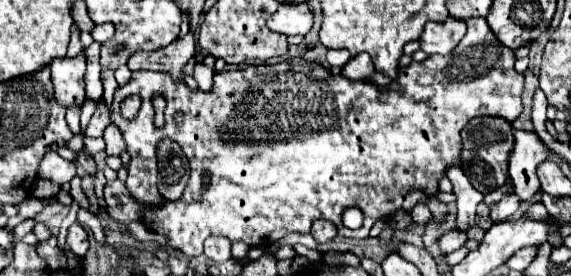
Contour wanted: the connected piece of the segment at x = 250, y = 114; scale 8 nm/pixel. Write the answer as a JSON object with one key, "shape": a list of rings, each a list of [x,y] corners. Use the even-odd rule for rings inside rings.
{"shape":[[[473,17],[467,21],[467,35],[461,39],[461,43],[453,49],[453,53],[449,55],[431,55],[427,57],[423,63],[417,63],[413,61],[409,67],[403,67],[401,73],[399,73],[397,79],[391,87],[377,87],[373,83],[363,83],[363,81],[351,81],[343,75],[331,75],[327,73],[321,65],[315,65],[315,63],[309,63],[305,59],[289,59],[289,61],[283,61],[283,63],[277,63],[277,65],[259,65],[259,67],[247,67],[243,71],[223,71],[223,73],[215,73],[215,85],[209,93],[205,91],[191,91],[185,83],[181,85],[175,85],[171,81],[169,75],[165,73],[159,73],[159,71],[133,71],[133,77],[127,85],[119,87],[115,91],[115,99],[113,99],[113,115],[111,115],[111,121],[121,129],[121,135],[123,139],[127,141],[127,151],[131,155],[131,163],[129,163],[129,177],[127,177],[127,189],[131,191],[131,195],[141,201],[141,203],[147,203],[147,205],[153,205],[153,203],[163,203],[163,207],[159,209],[153,209],[153,211],[145,211],[143,215],[143,223],[155,231],[155,233],[161,233],[161,235],[167,235],[169,237],[169,247],[173,249],[179,249],[183,251],[185,255],[189,257],[197,257],[203,253],[203,241],[209,237],[209,235],[223,235],[231,241],[243,241],[247,245],[253,245],[253,247],[267,247],[267,245],[273,245],[277,243],[279,239],[283,239],[287,233],[309,233],[313,221],[317,219],[327,219],[327,221],[333,221],[337,225],[337,231],[341,237],[351,237],[351,239],[365,239],[369,237],[369,231],[371,227],[375,225],[377,219],[389,219],[393,217],[397,211],[405,211],[405,213],[411,213],[413,207],[417,203],[425,203],[435,221],[437,223],[443,223],[445,217],[447,217],[447,205],[441,203],[437,199],[437,191],[439,191],[439,179],[445,175],[445,171],[449,167],[459,167],[461,165],[461,129],[465,127],[465,123],[473,117],[479,117],[483,115],[483,109],[485,109],[485,115],[489,117],[501,117],[501,119],[507,119],[507,121],[515,121],[521,111],[523,111],[523,103],[521,103],[521,93],[523,93],[523,73],[517,73],[513,67],[515,67],[515,53],[513,49],[497,43],[497,37],[493,35],[493,31],[489,29],[487,21],[481,19],[481,17]],[[131,95],[139,95],[141,97],[141,109],[139,113],[133,117],[133,119],[125,119],[121,117],[121,103],[131,97]],[[155,95],[161,95],[167,103],[165,107],[165,119],[167,119],[167,125],[165,129],[157,129],[153,125],[153,115],[155,115],[155,109],[153,109],[153,97]],[[175,113],[183,113],[183,121],[181,123],[175,123],[173,115]],[[185,135],[185,141],[179,141],[179,137]],[[161,139],[177,139],[177,143],[181,145],[183,153],[187,155],[189,159],[189,165],[191,165],[191,177],[189,177],[189,185],[183,193],[183,197],[179,201],[163,201],[159,197],[159,191],[157,191],[157,179],[155,179],[155,171],[157,171],[157,143]],[[203,171],[209,171],[211,173],[211,187],[209,189],[201,189],[201,173]],[[347,207],[359,207],[361,213],[363,213],[363,225],[359,229],[347,229],[343,223],[341,223],[341,215]]]}

